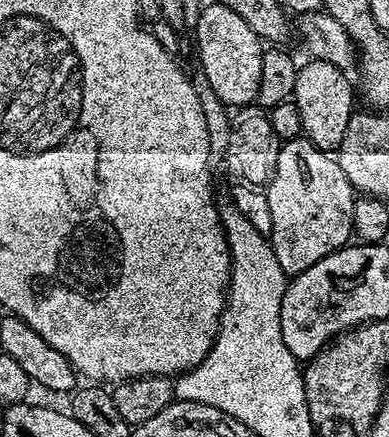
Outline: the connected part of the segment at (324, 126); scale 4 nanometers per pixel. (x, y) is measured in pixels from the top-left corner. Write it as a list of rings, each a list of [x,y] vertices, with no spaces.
[[[313,59],[307,60],[307,65],[304,63],[298,65],[298,74],[296,75],[296,87],[294,88],[293,95],[293,103],[296,108],[300,111],[300,123],[302,124],[303,134],[307,137],[307,139],[317,147],[317,149],[325,149],[327,151],[337,150],[338,144],[340,143],[340,139],[344,139],[344,130],[348,127],[348,119],[351,117],[353,113],[356,111],[356,105],[354,105],[354,97],[356,101],[356,89],[350,86],[350,81],[348,78],[347,70],[341,69],[340,67],[336,67],[332,63],[328,63],[327,61],[315,61]]]

